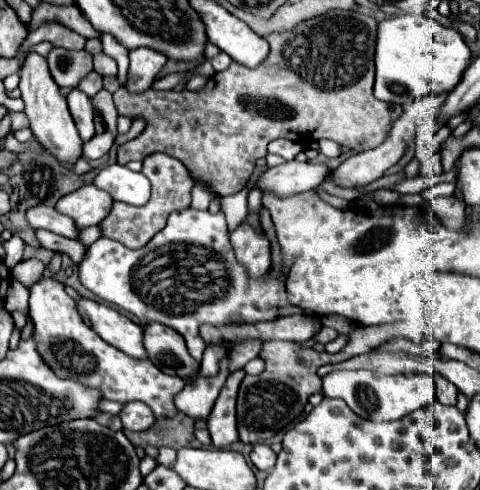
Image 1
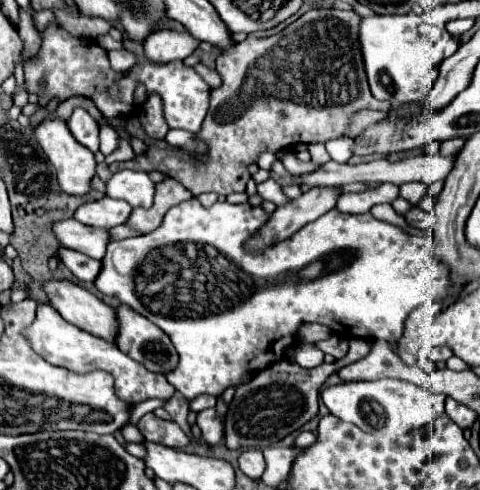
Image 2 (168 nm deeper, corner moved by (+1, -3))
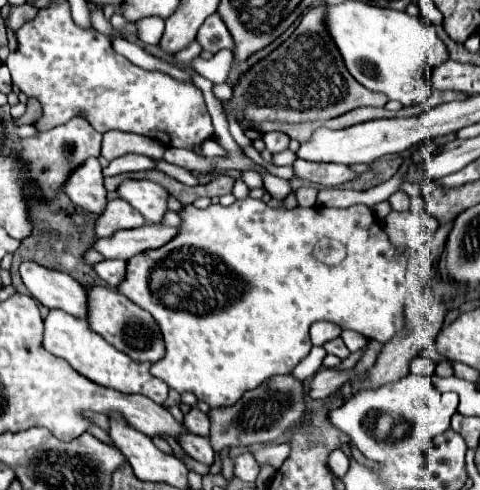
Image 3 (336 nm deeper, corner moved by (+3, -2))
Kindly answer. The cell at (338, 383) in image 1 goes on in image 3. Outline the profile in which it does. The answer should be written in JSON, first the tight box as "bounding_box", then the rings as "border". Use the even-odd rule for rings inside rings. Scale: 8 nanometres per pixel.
{"bounding_box":[329,375,457,463],"border":[[[407,375],[395,383],[387,383],[379,389],[367,389],[345,401],[343,407],[331,411],[329,421],[347,433],[357,449],[367,459],[377,459],[379,463],[389,453],[413,453],[425,449],[433,437],[449,429],[451,415],[457,411],[457,395],[441,393],[429,377]]]}

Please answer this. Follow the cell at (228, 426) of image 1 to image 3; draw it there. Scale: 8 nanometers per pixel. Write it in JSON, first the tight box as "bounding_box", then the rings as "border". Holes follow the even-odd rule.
{"bounding_box":[183,407,209,437],"border":[[[191,407],[191,411],[185,415],[183,425],[193,433],[193,435],[201,435],[207,437],[209,435],[209,419],[205,413],[201,413],[197,407]]]}

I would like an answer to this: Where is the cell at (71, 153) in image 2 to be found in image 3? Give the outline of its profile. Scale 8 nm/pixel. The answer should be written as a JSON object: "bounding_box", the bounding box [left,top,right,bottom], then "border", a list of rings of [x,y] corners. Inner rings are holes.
{"bounding_box":[65,159,107,215],"border":[[[87,159],[65,183],[67,197],[81,209],[101,215],[107,205],[107,189],[103,185],[103,173],[97,159]]]}

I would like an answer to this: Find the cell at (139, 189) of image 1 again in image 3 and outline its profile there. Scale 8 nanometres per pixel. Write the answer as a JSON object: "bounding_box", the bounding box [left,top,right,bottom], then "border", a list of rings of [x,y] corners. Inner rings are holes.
{"bounding_box":[117,179,169,223],"border":[[[127,179],[121,183],[117,193],[131,203],[147,223],[161,223],[167,213],[167,199],[169,193],[165,187],[153,183],[153,181],[133,181]]]}

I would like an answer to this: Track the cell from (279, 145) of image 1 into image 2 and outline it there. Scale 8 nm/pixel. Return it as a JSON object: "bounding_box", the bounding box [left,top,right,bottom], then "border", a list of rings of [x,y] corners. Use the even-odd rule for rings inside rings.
{"bounding_box":[281,148,315,174],"border":[[[289,148],[289,150],[283,154],[281,162],[283,162],[283,166],[285,166],[291,174],[303,174],[303,172],[315,170],[315,164],[311,164],[311,162],[301,162],[301,160],[295,156],[295,150],[293,150],[293,148]]]}

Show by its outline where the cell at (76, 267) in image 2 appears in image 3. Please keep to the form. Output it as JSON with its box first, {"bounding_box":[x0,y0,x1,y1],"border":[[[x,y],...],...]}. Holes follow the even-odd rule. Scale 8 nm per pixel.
{"bounding_box":[95,259,125,287],"border":[[[107,259],[95,265],[95,271],[101,279],[105,279],[111,287],[121,285],[121,281],[125,281],[125,261],[115,261],[115,259]]]}

